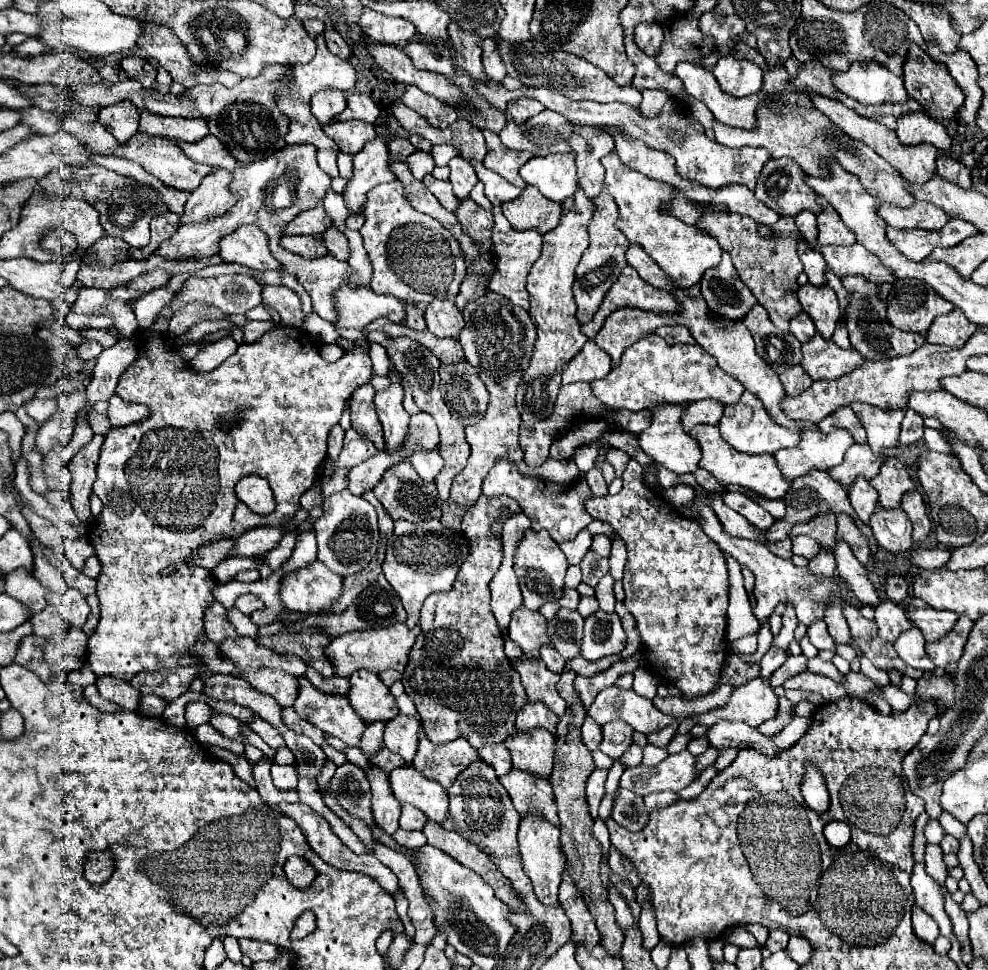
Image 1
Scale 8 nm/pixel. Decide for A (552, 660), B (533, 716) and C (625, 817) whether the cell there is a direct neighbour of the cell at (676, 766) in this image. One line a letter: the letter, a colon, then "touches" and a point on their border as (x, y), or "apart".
A: apart
B: apart
C: touches (631, 791)

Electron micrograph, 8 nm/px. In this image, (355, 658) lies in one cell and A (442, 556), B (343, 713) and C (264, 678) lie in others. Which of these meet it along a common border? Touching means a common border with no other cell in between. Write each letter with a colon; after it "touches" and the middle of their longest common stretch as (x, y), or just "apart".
A: touches (410, 626)
B: apart
C: apart

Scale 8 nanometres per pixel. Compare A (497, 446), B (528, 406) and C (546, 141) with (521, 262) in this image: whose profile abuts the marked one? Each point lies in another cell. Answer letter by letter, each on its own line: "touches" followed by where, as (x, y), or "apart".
A: touches (509, 299)
B: touches (529, 272)
C: apart

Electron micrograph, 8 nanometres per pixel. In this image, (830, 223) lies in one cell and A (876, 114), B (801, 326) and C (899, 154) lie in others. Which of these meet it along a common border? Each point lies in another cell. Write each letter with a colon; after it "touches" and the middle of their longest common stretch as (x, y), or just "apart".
A: apart
B: apart
C: apart

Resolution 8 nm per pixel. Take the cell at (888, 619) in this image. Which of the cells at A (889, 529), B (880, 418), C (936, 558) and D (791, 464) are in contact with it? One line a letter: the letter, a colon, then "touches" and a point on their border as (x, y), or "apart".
A: apart
B: apart
C: apart
D: apart

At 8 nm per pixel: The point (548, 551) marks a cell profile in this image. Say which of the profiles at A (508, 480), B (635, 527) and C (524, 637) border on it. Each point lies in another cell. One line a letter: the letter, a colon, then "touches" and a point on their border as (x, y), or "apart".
A: touches (547, 533)
B: apart
C: touches (529, 609)

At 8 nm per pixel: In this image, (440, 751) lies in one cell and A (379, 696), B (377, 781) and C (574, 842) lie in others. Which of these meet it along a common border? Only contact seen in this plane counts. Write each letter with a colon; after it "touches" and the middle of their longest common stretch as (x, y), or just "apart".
A: apart
B: apart
C: apart

